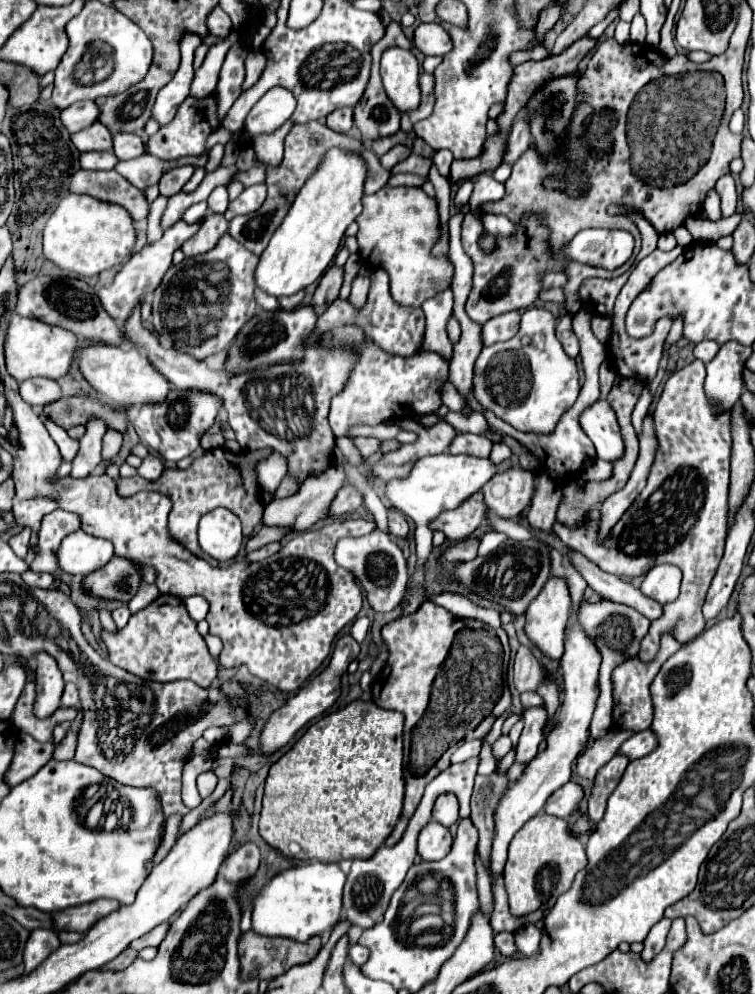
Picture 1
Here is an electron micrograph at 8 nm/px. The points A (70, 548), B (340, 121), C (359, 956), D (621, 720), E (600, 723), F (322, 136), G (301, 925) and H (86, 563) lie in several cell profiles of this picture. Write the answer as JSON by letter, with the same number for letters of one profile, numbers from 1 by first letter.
{"A":1,"B":2,"C":3,"D":4,"E":5,"F":6,"G":7,"H":1}

